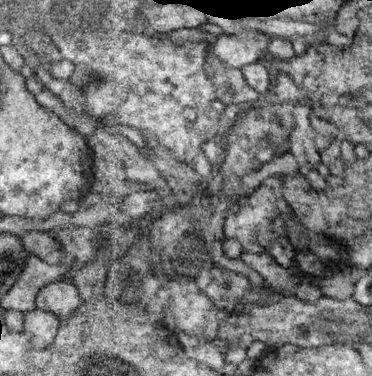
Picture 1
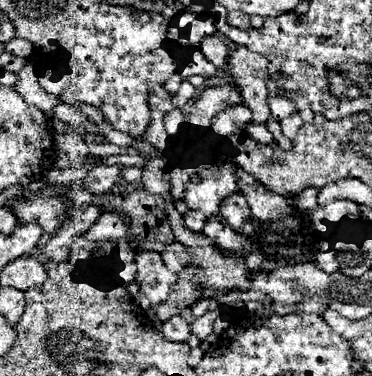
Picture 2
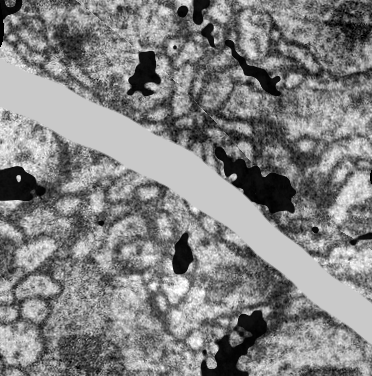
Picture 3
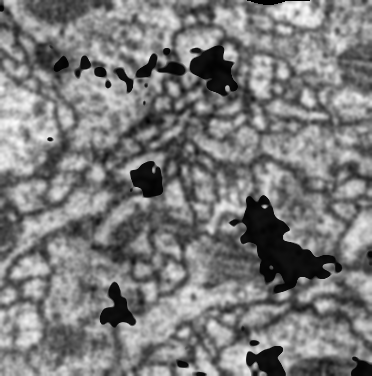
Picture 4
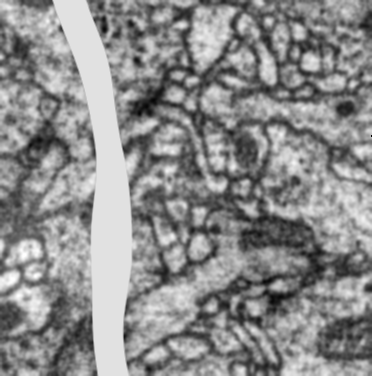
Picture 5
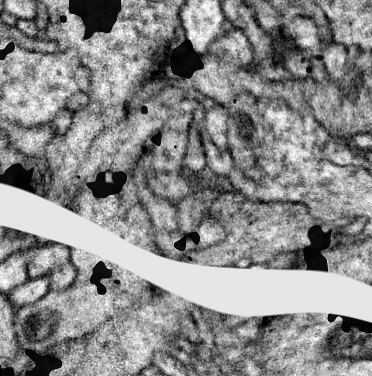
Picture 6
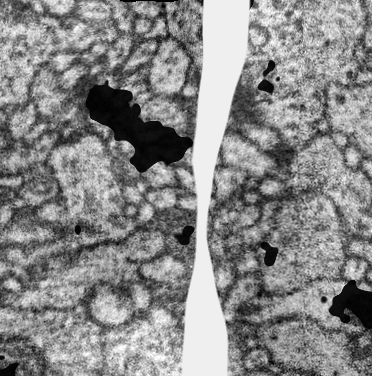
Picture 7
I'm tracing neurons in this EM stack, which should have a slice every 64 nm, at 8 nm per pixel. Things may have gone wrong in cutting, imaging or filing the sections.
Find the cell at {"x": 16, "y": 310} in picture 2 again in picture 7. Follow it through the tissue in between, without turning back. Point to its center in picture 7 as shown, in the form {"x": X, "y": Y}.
{"x": 355, "y": 269}

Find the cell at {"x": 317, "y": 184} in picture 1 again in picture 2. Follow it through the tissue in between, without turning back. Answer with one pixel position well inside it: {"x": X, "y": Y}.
{"x": 260, "y": 133}

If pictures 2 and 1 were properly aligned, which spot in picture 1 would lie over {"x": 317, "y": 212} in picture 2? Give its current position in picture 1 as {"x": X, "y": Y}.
{"x": 354, "y": 244}

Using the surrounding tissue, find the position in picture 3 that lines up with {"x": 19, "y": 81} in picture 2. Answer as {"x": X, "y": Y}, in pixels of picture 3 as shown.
{"x": 50, "y": 62}

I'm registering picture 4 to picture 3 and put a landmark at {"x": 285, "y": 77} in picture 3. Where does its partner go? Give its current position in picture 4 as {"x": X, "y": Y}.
{"x": 291, "y": 122}

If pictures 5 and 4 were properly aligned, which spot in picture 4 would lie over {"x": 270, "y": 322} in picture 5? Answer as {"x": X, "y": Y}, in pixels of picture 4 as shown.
{"x": 236, "y": 353}

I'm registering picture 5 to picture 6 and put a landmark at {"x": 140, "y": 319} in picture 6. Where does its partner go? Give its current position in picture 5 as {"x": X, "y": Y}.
{"x": 144, "y": 302}

